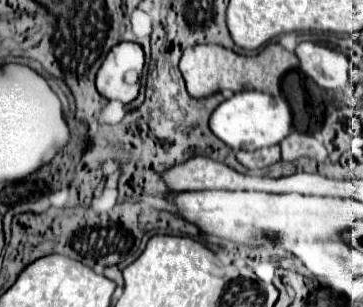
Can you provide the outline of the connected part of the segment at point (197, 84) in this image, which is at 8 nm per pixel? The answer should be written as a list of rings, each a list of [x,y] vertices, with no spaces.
[[[198,44],[194,48],[188,48],[180,60],[180,72],[184,76],[188,94],[192,98],[206,98],[220,90],[242,92],[242,90],[248,90],[250,86],[260,86],[258,90],[278,96],[280,94],[280,78],[292,68],[298,68],[298,58],[294,52],[284,50],[280,44],[268,44],[254,58],[238,56],[232,50],[226,50],[218,44]]]

